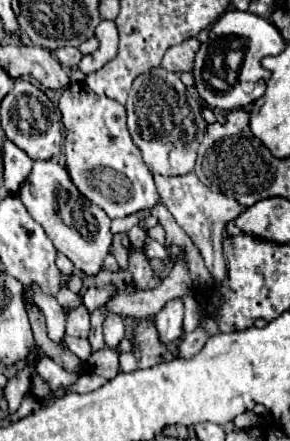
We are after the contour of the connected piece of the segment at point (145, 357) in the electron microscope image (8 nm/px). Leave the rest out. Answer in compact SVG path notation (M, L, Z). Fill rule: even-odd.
M149 318L135 322L133 340L135 340L135 346L139 348L139 362L141 362L143 368L155 366L159 362L175 360L179 356L181 338L173 340L171 344L161 342L159 332L157 332L153 320L149 320Z

